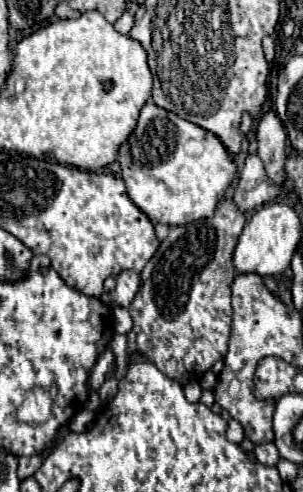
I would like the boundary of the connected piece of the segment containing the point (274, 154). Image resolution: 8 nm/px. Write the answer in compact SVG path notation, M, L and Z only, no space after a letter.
M268 111L260 117L258 127L258 155L264 161L266 173L274 183L284 181L284 147L286 147L286 131L282 121L276 117L274 111Z

